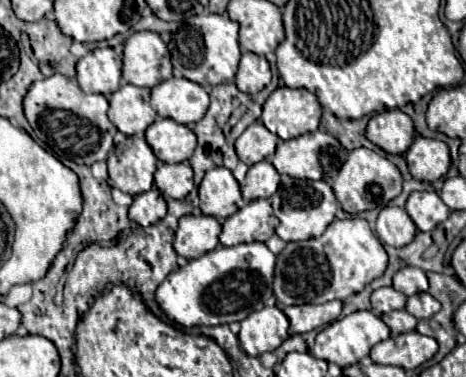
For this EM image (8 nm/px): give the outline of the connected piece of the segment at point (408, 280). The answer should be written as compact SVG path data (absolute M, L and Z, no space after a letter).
M403 267L397 271L393 279L393 287L409 297L427 291L429 285L427 285L427 275L423 271L419 271L417 267Z

